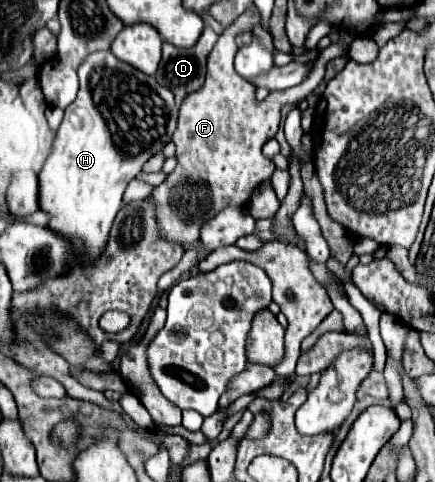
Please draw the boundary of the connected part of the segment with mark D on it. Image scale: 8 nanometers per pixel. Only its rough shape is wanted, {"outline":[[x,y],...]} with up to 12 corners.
{"outline":[[205,26],[193,48],[163,44],[155,78],[177,106],[203,86],[219,36]]}

